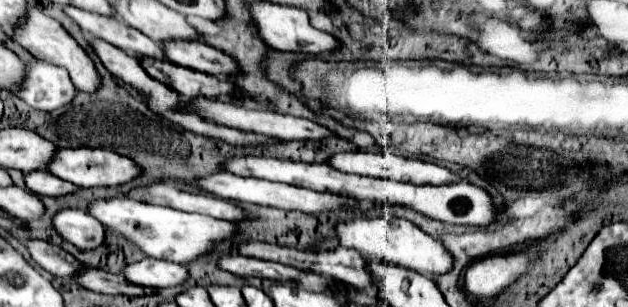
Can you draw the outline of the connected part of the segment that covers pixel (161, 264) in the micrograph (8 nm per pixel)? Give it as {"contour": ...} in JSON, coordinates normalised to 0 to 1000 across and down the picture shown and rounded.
{"contour":[[[226,844],[220,857],[207,857],[197,876],[197,902],[213,928],[232,935],[280,935],[299,909],[299,876],[283,857],[271,857],[261,844]]]}

